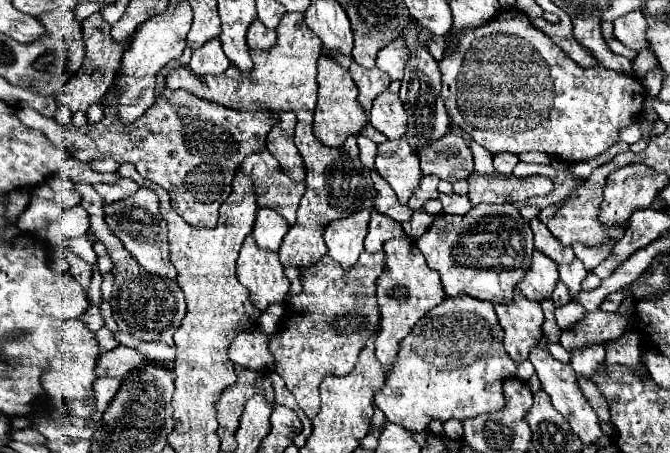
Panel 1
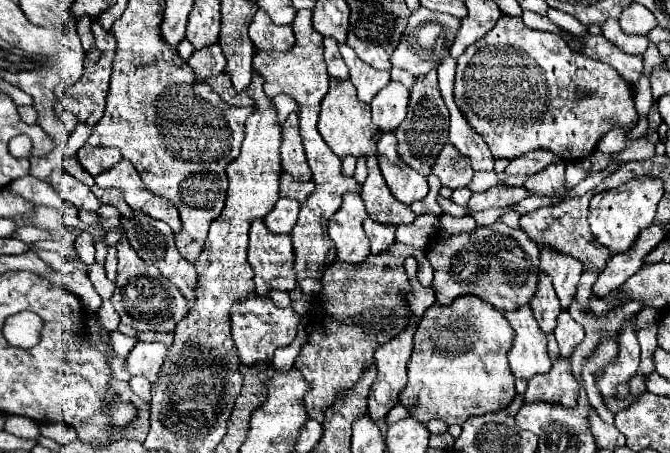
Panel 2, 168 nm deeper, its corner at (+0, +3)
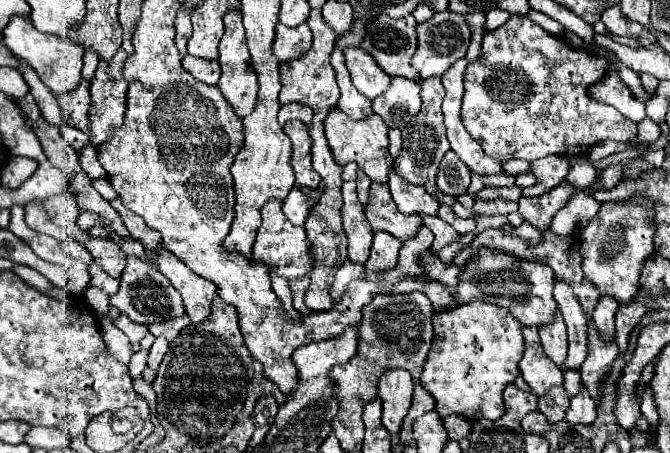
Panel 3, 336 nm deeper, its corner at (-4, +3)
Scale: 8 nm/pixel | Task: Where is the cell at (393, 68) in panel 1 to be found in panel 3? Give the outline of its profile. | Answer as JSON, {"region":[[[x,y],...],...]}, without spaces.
{"region":[[[445,10],[445,12],[433,14],[427,22],[417,24],[417,38],[419,38],[419,44],[411,58],[411,64],[413,64],[413,68],[417,68],[419,76],[425,80],[431,76],[441,76],[453,62],[463,58],[467,52],[471,34],[469,34],[469,26],[465,24],[465,18],[461,14]]]}

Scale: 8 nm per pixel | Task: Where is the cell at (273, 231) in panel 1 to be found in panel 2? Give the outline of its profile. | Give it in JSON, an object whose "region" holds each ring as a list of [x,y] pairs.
{"region":[[[279,198],[273,210],[265,216],[265,224],[275,234],[289,234],[291,228],[295,226],[297,212],[299,212],[299,202],[291,198]]]}

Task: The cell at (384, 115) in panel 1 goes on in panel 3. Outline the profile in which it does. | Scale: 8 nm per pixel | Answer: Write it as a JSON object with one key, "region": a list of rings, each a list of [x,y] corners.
{"region":[[[393,78],[391,88],[373,100],[373,112],[379,114],[389,128],[403,128],[421,108],[421,86],[415,80]]]}

